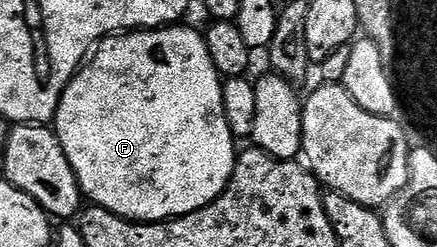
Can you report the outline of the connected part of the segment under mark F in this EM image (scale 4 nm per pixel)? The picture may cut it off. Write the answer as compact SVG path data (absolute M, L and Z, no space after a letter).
M168 26L150 30L132 30L99 41L93 55L75 73L69 86L61 94L61 102L55 111L53 131L65 150L65 158L69 158L69 166L73 166L75 177L84 197L92 205L109 210L114 216L120 216L140 224L161 224L165 220L175 220L179 216L193 214L197 210L209 206L225 191L235 169L237 140L232 136L229 122L225 118L223 80L213 66L213 58L209 58L204 33L202 31L194 32L191 28L183 27Z

